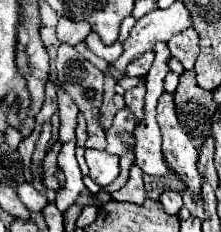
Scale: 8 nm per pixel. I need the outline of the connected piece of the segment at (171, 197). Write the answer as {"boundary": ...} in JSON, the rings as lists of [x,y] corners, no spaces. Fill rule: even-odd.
{"boundary":[[[163,191],[159,201],[161,201],[161,205],[165,207],[167,213],[179,213],[179,209],[183,207],[181,193],[177,193],[177,191]]]}

